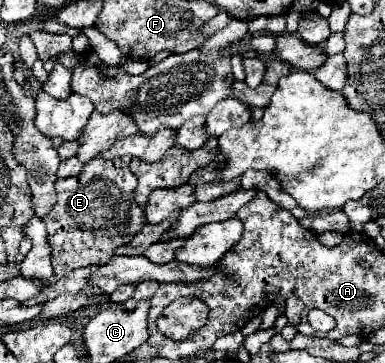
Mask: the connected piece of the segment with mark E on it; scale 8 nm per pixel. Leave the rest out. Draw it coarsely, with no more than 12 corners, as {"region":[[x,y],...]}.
{"region":[[132,159],[56,181],[54,277],[108,263],[146,225]]}

